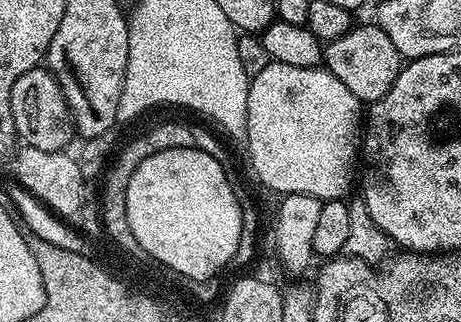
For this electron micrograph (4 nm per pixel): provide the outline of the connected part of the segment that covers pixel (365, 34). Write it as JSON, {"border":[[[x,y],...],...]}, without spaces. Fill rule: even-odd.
{"border":[[[354,25],[346,35],[324,44],[323,63],[330,73],[343,81],[343,85],[347,85],[347,89],[351,89],[351,93],[355,93],[355,97],[365,105],[379,101],[389,92],[403,66],[399,49],[395,49],[391,37],[387,37],[387,33],[383,33],[383,29],[376,25]]]}

